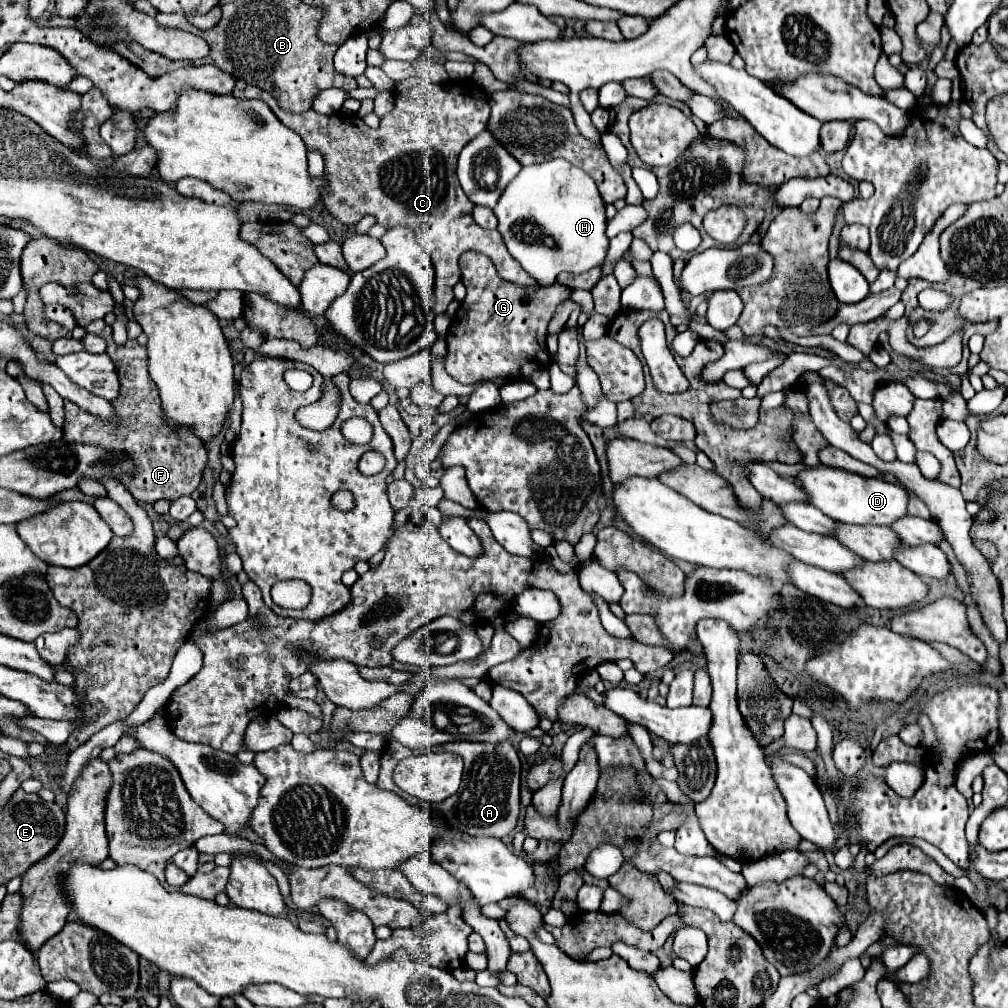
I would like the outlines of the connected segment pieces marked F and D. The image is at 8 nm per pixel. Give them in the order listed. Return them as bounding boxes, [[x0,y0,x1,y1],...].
[[64,323,206,503],[796,467,908,525]]

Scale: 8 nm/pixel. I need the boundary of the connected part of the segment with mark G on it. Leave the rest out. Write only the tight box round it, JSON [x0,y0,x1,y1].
[446,251,570,385]

